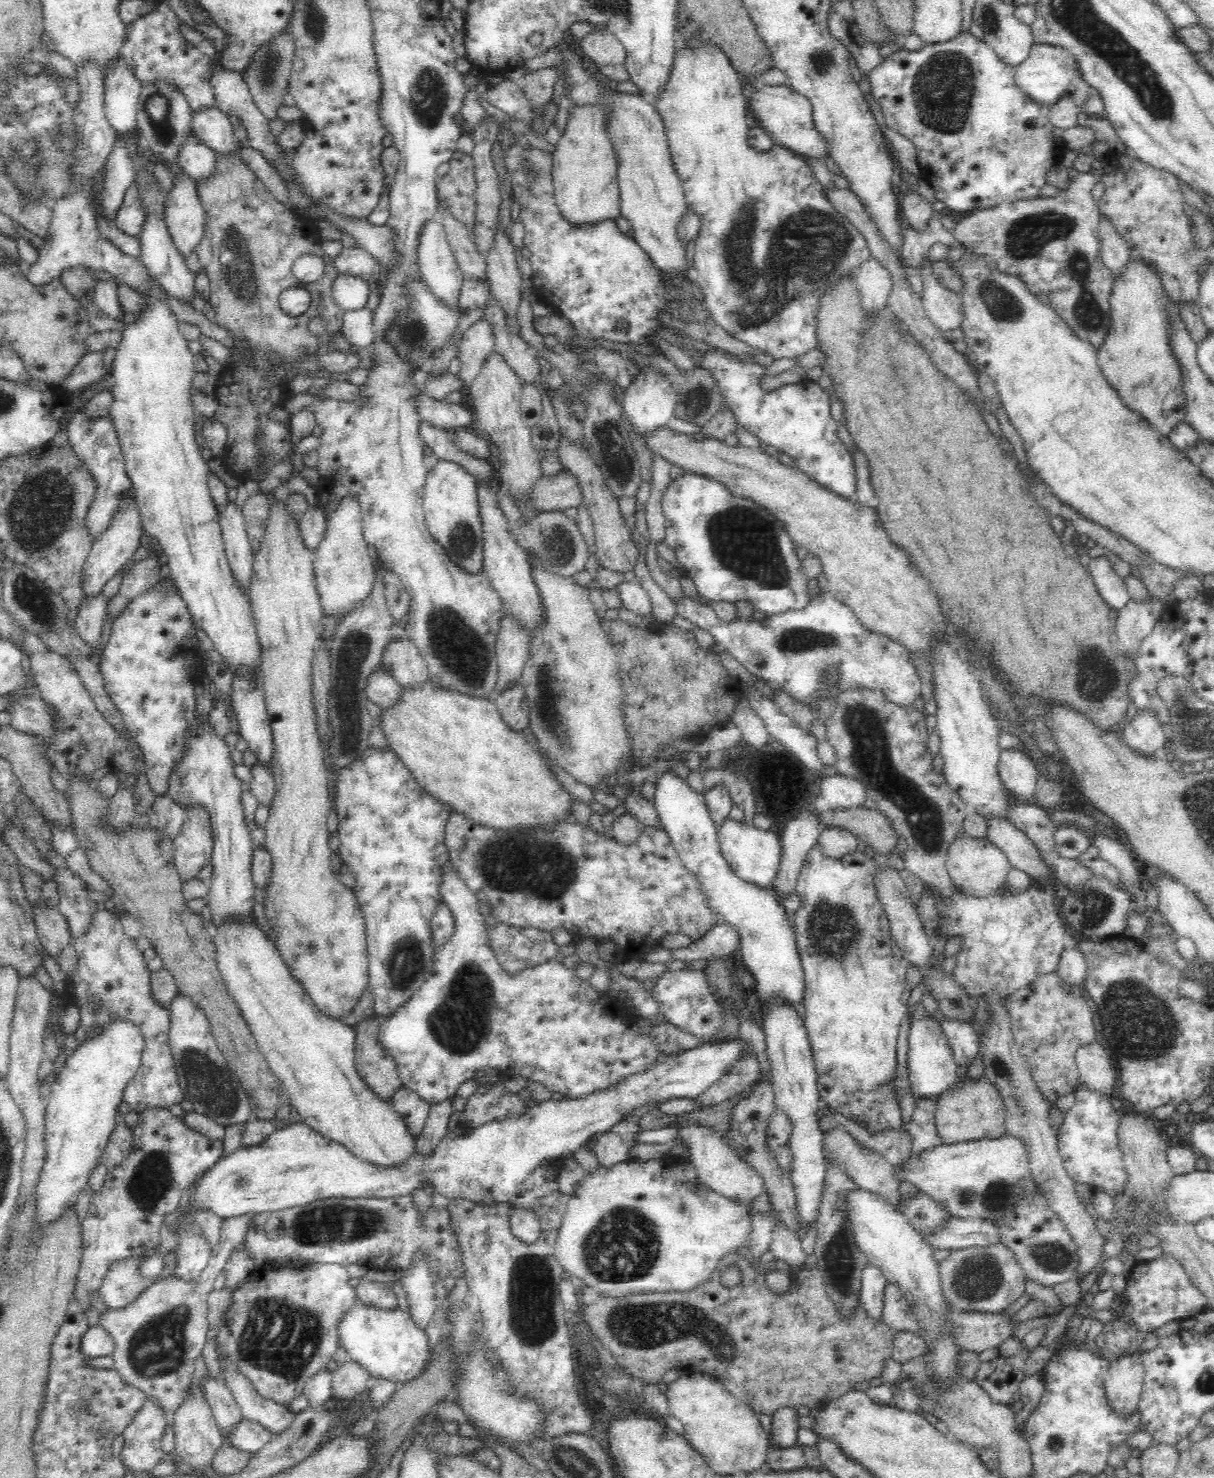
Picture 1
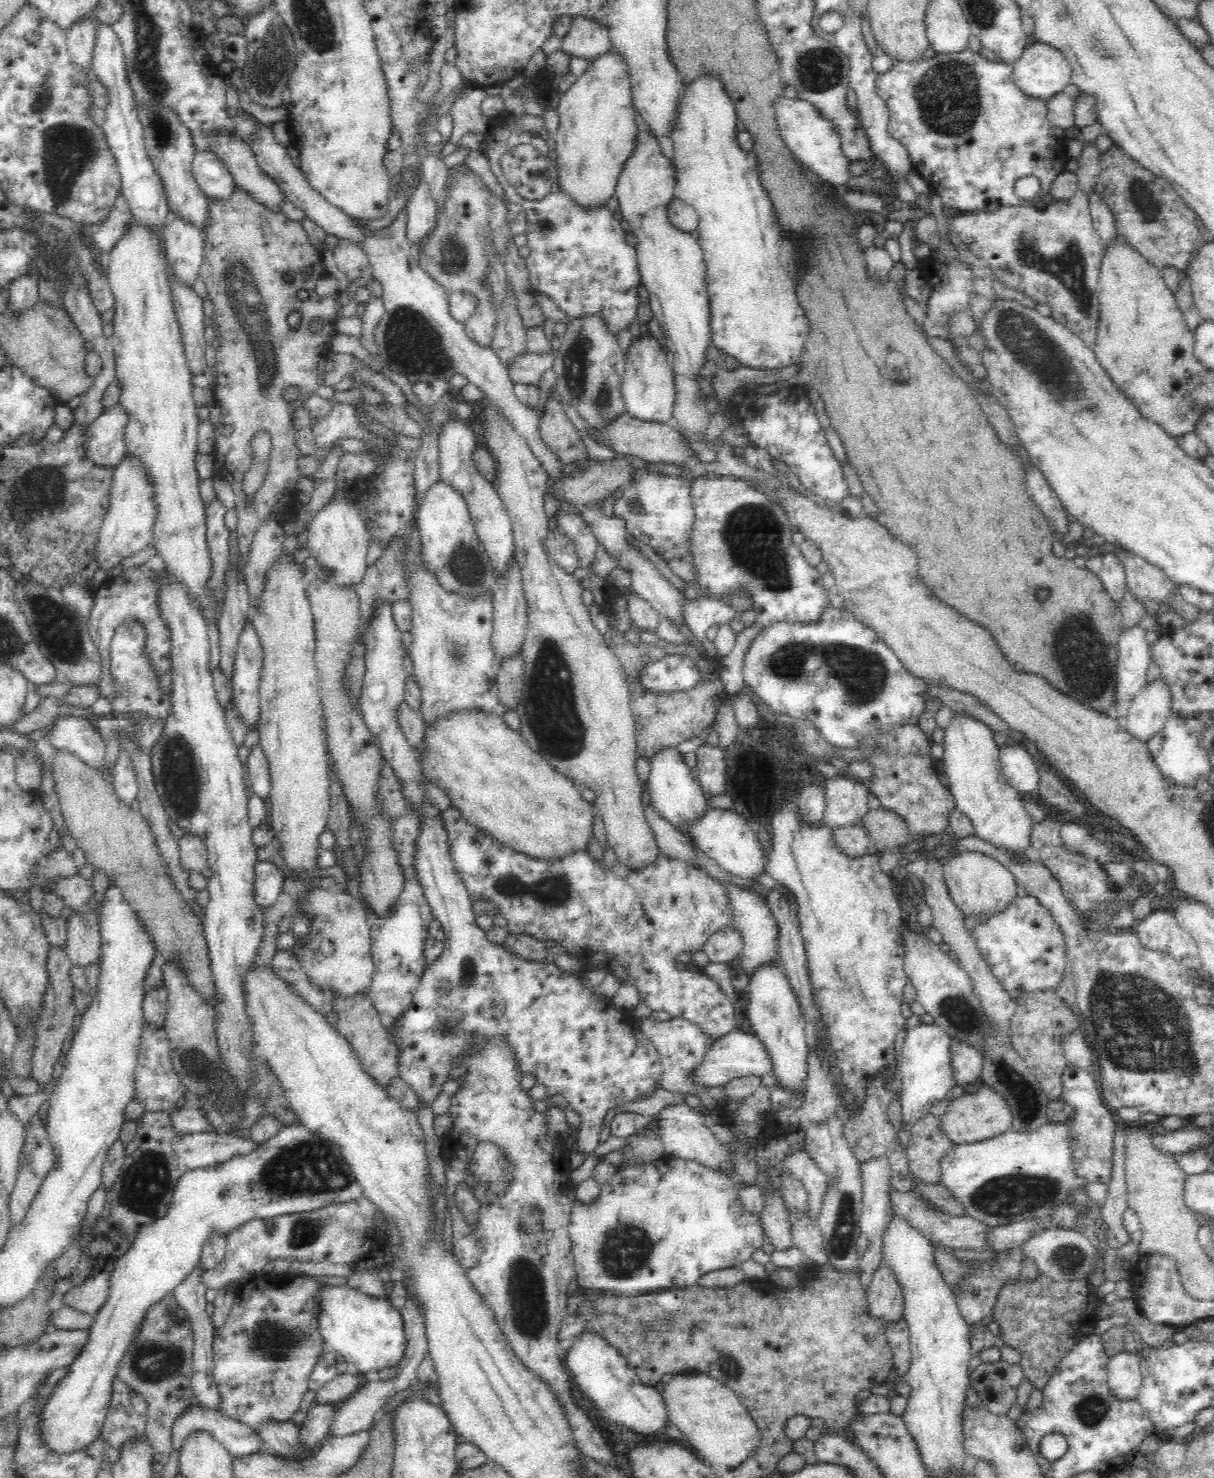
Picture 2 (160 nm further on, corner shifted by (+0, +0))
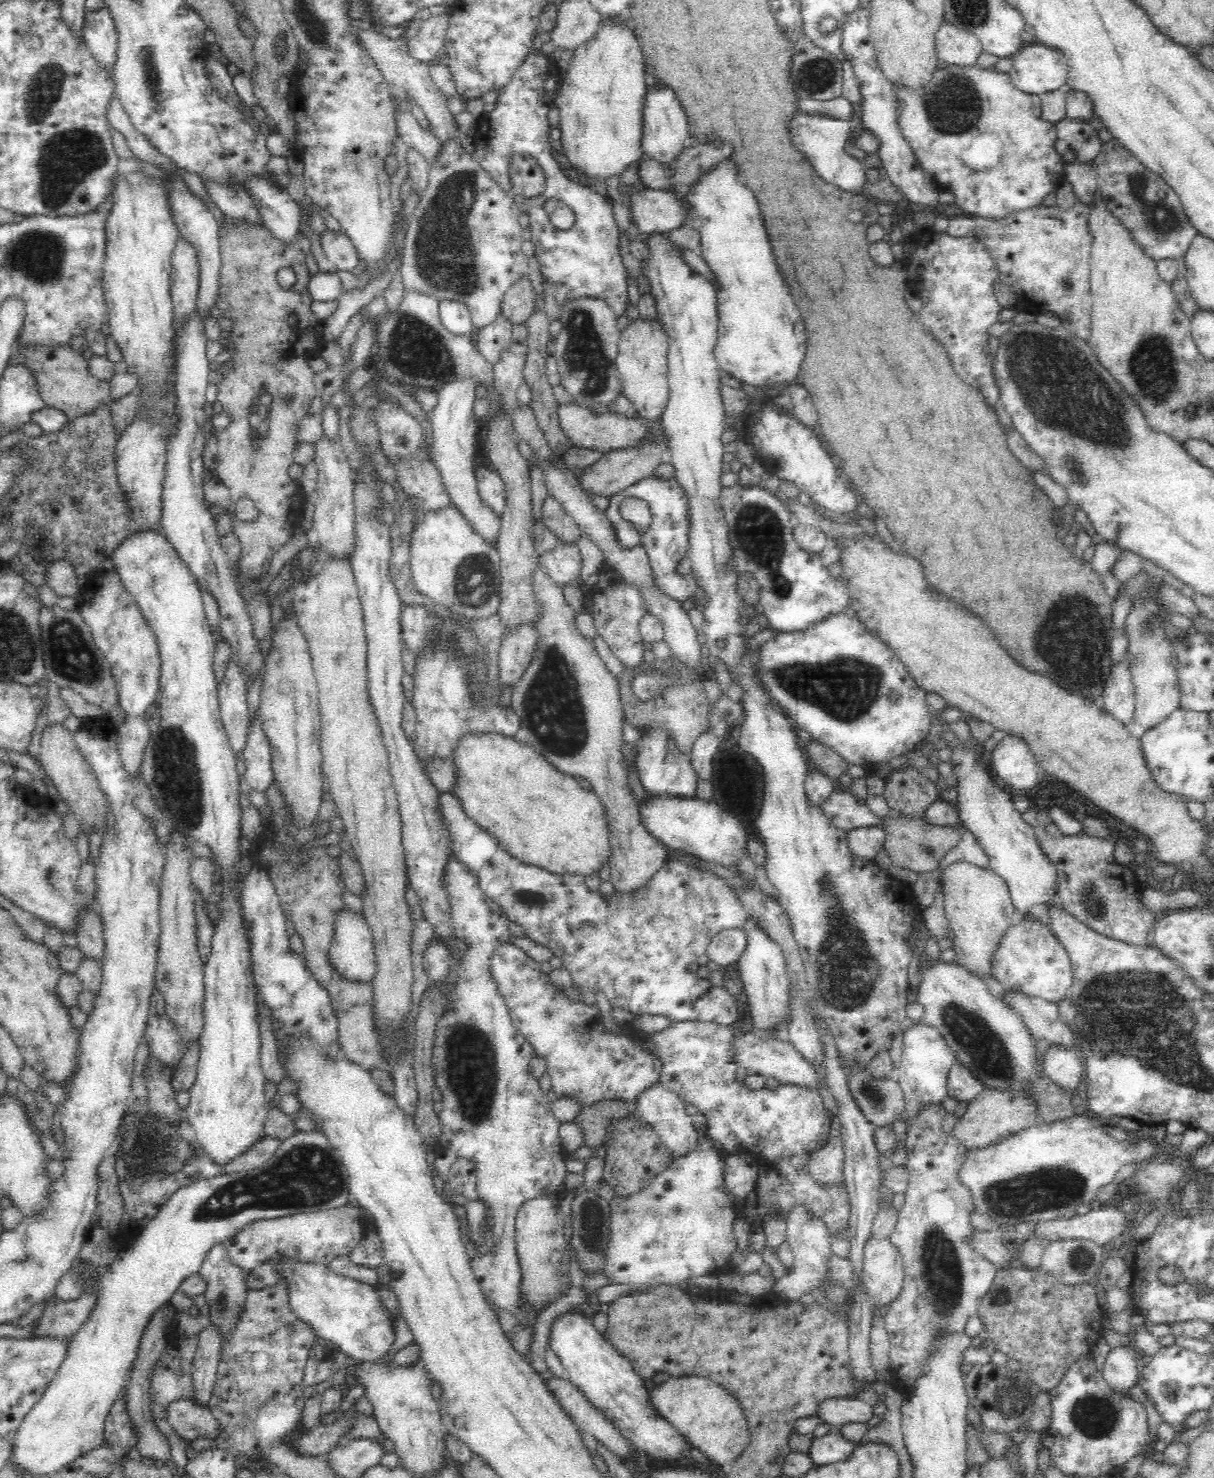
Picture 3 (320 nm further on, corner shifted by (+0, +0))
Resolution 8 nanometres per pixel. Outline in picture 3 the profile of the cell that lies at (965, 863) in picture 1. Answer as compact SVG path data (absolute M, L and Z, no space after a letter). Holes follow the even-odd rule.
M956 861L943 870L943 909L950 928L957 935L953 944L955 963L964 966L975 976L980 972L991 974L990 958L1004 936L1004 932L1017 921L1019 912L1014 907L1010 887L1002 875L989 867L976 863Z

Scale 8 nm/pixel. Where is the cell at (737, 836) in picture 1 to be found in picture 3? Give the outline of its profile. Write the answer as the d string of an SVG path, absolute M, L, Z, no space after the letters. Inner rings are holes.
M650 796L646 804L640 803L640 809L642 823L648 827L648 832L660 839L667 848L682 849L686 853L731 870L738 868L740 862L749 856L746 842L751 834L747 834L734 812L713 800Z

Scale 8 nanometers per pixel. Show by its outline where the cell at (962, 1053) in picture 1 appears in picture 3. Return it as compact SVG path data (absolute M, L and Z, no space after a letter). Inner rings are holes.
M956 1058L949 1071L947 1079L948 1096L958 1102L967 1102L985 1089L984 1084L967 1068L960 1059Z

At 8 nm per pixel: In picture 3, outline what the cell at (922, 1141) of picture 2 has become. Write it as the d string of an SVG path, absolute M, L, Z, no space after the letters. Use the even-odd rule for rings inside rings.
M941 1103L930 1104L926 1106L925 1110L920 1112L920 1116L918 1116L916 1120L912 1120L912 1122L907 1124L907 1157L903 1164L908 1171L908 1184L906 1190L903 1192L905 1196L905 1204L899 1211L896 1226L894 1226L891 1234L887 1236L888 1242L891 1242L891 1244L899 1250L899 1256L901 1256L901 1263L903 1266L903 1286L900 1296L892 1302L892 1305L890 1305L888 1310L886 1310L883 1314L883 1323L891 1344L889 1348L890 1381L892 1386L898 1389L900 1394L904 1396L908 1396L913 1389L914 1379L918 1376L921 1360L927 1355L927 1352L929 1351L929 1342L933 1339L933 1336L940 1329L948 1329L948 1331L950 1329L954 1329L954 1331L964 1331L963 1328L966 1324L966 1319L972 1313L979 1310L979 1304L981 1303L982 1298L986 1296L988 1290L990 1290L990 1287L994 1282L994 1278L996 1278L998 1269L997 1265L994 1265L989 1260L978 1256L978 1254L969 1247L967 1240L965 1240L965 1238L969 1235L969 1232L974 1229L974 1227L970 1225L970 1221L968 1221L968 1216L972 1214L974 1208L971 1203L970 1193L967 1192L967 1188L964 1188L957 1180L957 1170L960 1169L963 1154L967 1148L960 1141L956 1142L955 1138L950 1135L950 1133L945 1132L944 1129L942 1129L942 1121L945 1114L946 1112Z

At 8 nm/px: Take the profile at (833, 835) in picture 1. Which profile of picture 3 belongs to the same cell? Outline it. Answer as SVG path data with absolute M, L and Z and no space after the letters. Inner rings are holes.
M878 826L860 827L846 831L846 842L851 854L861 859L874 859L883 848L884 835Z

